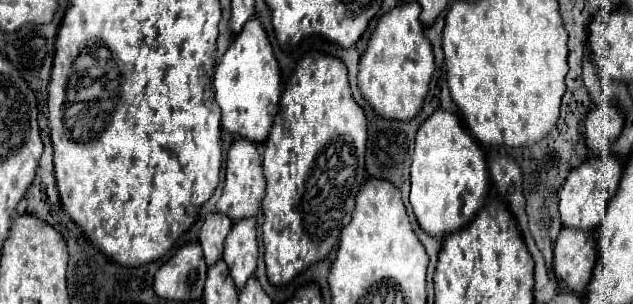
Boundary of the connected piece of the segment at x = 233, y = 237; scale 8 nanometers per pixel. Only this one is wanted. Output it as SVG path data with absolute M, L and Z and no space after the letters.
M243 218L233 224L223 250L223 260L229 266L229 272L235 280L235 286L241 288L247 278L257 268L257 228L255 218Z

